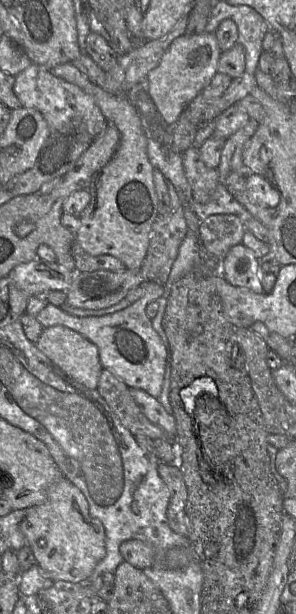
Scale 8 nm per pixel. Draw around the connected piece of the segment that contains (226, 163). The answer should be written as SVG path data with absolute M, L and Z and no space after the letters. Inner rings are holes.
M250 118L243 127L226 139L217 169L221 183L233 171L248 174L248 170L243 163L243 150L256 131L258 123L257 120Z

